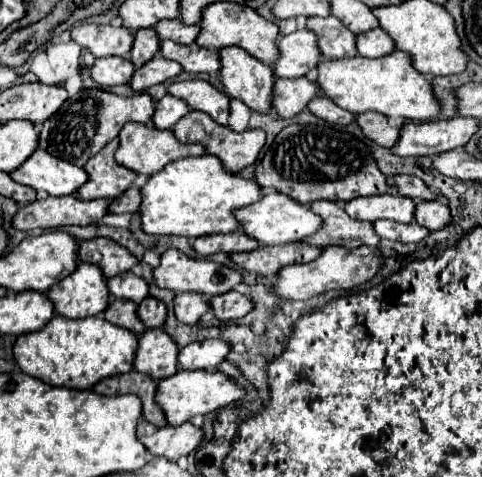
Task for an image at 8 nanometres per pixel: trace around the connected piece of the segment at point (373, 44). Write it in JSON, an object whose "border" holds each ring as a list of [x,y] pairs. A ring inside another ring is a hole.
{"border":[[[372,29],[356,37],[356,49],[362,57],[384,57],[396,47],[392,37],[384,29]]]}

